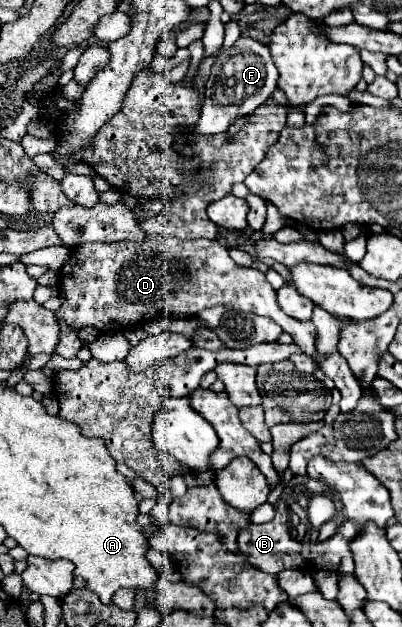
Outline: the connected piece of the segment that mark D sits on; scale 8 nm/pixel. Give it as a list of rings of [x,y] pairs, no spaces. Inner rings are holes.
[[[150,236],[146,244],[82,244],[70,252],[70,260],[58,276],[66,302],[56,312],[56,318],[62,318],[76,330],[94,326],[102,334],[124,332],[160,318],[160,312],[172,320],[192,318],[204,308],[222,304],[224,308],[254,312],[278,322],[282,330],[294,338],[294,344],[314,358],[320,364],[320,370],[336,384],[342,394],[340,408],[344,414],[354,410],[362,398],[362,390],[342,354],[332,352],[330,356],[318,356],[316,326],[312,322],[290,320],[290,316],[280,312],[276,292],[268,284],[266,276],[260,270],[236,266],[228,256],[228,250],[216,240],[174,240],[166,236]]]

